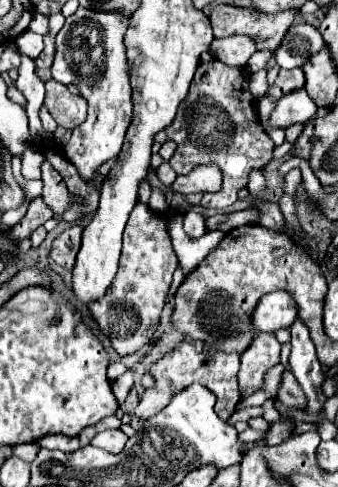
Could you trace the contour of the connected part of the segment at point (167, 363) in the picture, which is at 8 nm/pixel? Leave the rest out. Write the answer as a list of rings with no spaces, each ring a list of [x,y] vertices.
[[[183,341],[173,353],[169,353],[167,357],[159,359],[157,363],[153,363],[151,367],[151,375],[157,381],[155,389],[147,389],[141,397],[141,403],[135,409],[135,415],[145,421],[153,415],[157,415],[167,403],[169,397],[173,393],[177,393],[179,389],[185,389],[185,385],[191,383],[201,383],[203,387],[207,387],[211,393],[215,393],[217,397],[217,417],[227,421],[229,415],[235,411],[237,401],[241,399],[241,393],[237,389],[237,369],[239,369],[239,355],[225,355],[225,353],[213,353],[213,357],[209,357],[209,353],[205,353],[205,345],[201,345],[201,341]]]

